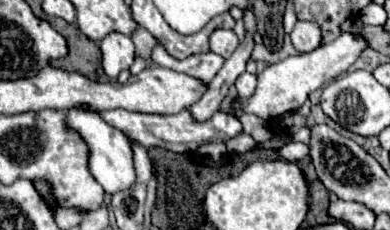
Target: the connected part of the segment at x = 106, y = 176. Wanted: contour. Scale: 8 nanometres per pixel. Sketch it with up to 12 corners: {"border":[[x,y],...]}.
{"border":[[73,108],[69,130],[89,148],[89,172],[107,194],[135,182],[127,136],[99,112]]}

